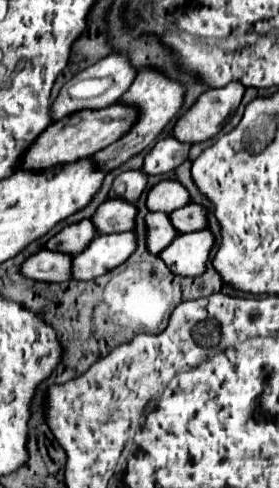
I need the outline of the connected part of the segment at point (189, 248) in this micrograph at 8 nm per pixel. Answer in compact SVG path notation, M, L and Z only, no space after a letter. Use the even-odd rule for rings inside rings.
M209 229L177 235L165 251L161 251L161 259L175 275L197 277L205 271L205 263L209 259L209 251L213 247L213 235Z

